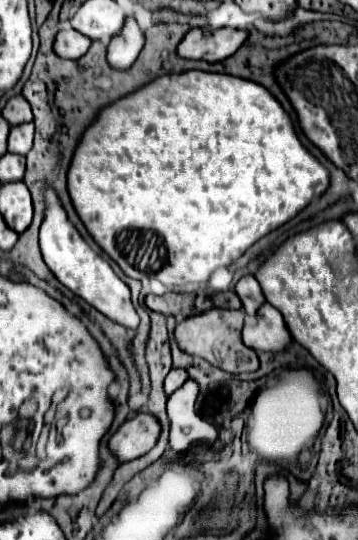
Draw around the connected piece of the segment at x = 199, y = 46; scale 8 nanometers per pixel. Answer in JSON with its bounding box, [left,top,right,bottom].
[177,29,247,63]

